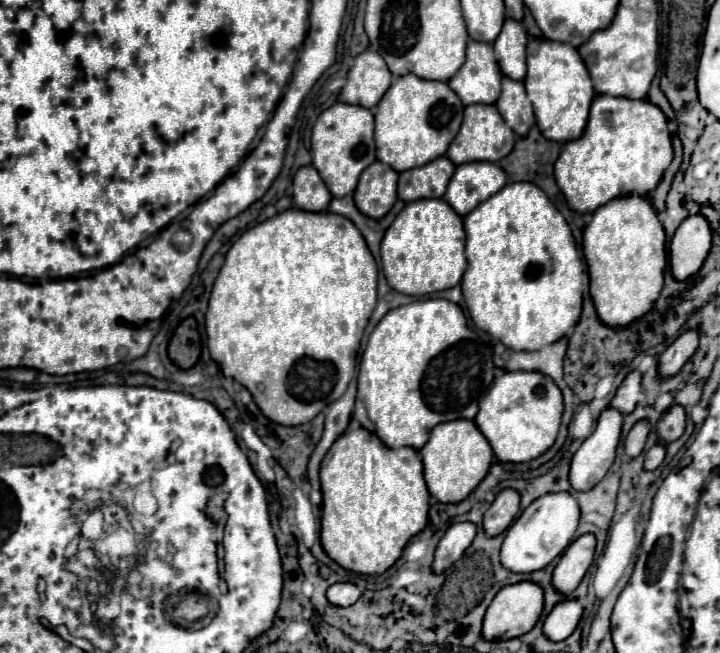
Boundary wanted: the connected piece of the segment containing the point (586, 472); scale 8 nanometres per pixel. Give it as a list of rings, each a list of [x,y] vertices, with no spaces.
[[[608,406],[608,408],[602,410],[602,414],[598,416],[594,432],[582,442],[582,446],[576,450],[576,454],[572,458],[570,484],[572,484],[574,490],[590,490],[590,488],[594,488],[604,478],[604,474],[610,470],[610,466],[614,464],[614,458],[616,458],[616,448],[620,444],[622,424],[624,424],[624,414],[618,408]]]

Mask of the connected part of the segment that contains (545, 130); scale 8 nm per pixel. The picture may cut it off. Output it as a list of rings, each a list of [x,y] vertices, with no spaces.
[[[532,38],[528,42],[526,62],[528,62],[528,74],[524,78],[524,86],[534,106],[536,124],[540,132],[544,134],[544,138],[568,142],[580,136],[588,120],[588,110],[594,98],[594,88],[592,88],[592,80],[588,76],[588,70],[578,50],[564,42]]]

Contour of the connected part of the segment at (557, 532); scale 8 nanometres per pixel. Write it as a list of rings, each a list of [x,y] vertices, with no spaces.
[[[548,492],[534,500],[506,530],[500,550],[504,568],[512,572],[534,572],[550,564],[572,542],[572,536],[578,528],[578,518],[580,506],[570,492]]]

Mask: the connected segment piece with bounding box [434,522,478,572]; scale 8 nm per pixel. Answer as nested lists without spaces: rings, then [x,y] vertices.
[[[472,522],[452,524],[436,548],[434,572],[444,572],[446,568],[450,568],[464,554],[464,550],[472,544],[476,530],[478,530],[478,526]]]

